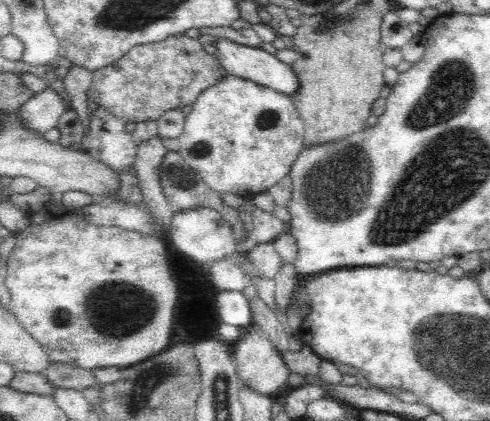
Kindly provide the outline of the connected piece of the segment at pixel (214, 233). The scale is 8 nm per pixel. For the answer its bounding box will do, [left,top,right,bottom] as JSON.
[168,208,238,265]

